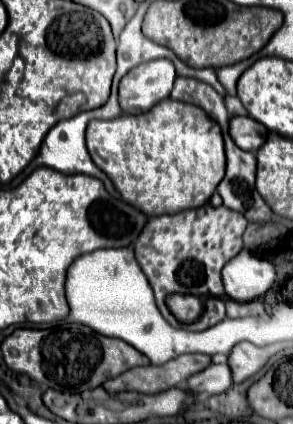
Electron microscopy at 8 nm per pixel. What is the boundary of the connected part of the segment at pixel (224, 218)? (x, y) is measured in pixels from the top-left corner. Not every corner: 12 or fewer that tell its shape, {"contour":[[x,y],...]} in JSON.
{"contour":[[226,206],[148,218],[134,252],[168,294],[224,296],[248,220]]}

